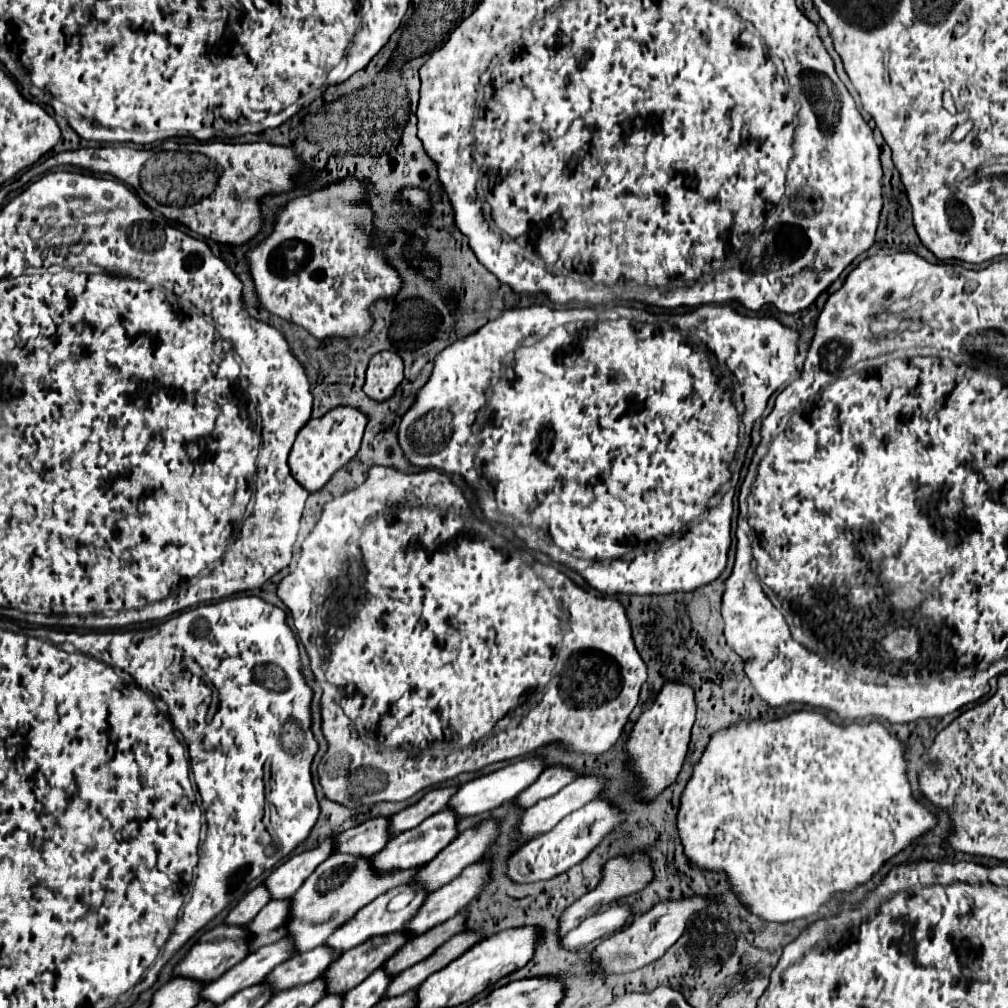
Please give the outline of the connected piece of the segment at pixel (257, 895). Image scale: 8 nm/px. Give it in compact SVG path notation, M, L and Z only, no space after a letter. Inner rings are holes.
M258 885L256 889L252 889L236 907L230 909L230 913L226 915L224 919L224 925L238 925L238 927L244 927L248 925L256 913L270 901L270 895L266 891L264 885Z

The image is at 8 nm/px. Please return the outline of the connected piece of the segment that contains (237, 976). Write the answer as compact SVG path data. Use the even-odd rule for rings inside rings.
M284 937L278 943L260 947L258 951L250 953L246 959L230 967L220 979L204 985L200 991L200 1001L210 1001L214 1005L220 1005L232 995L236 995L238 991L260 983L272 971L274 965L284 963L292 955L294 953L292 953L290 937Z

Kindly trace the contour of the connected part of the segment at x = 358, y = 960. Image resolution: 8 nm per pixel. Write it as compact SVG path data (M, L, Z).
M390 933L380 935L376 939L366 941L362 947L350 949L344 955L324 971L324 979L328 979L328 991L326 995L344 995L352 987L360 985L372 971L376 971L388 957L392 957L408 937L404 933Z

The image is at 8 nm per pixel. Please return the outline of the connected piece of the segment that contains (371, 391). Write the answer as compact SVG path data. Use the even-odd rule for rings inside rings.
M380 351L370 359L363 391L372 399L388 399L402 381L404 363L398 353Z

